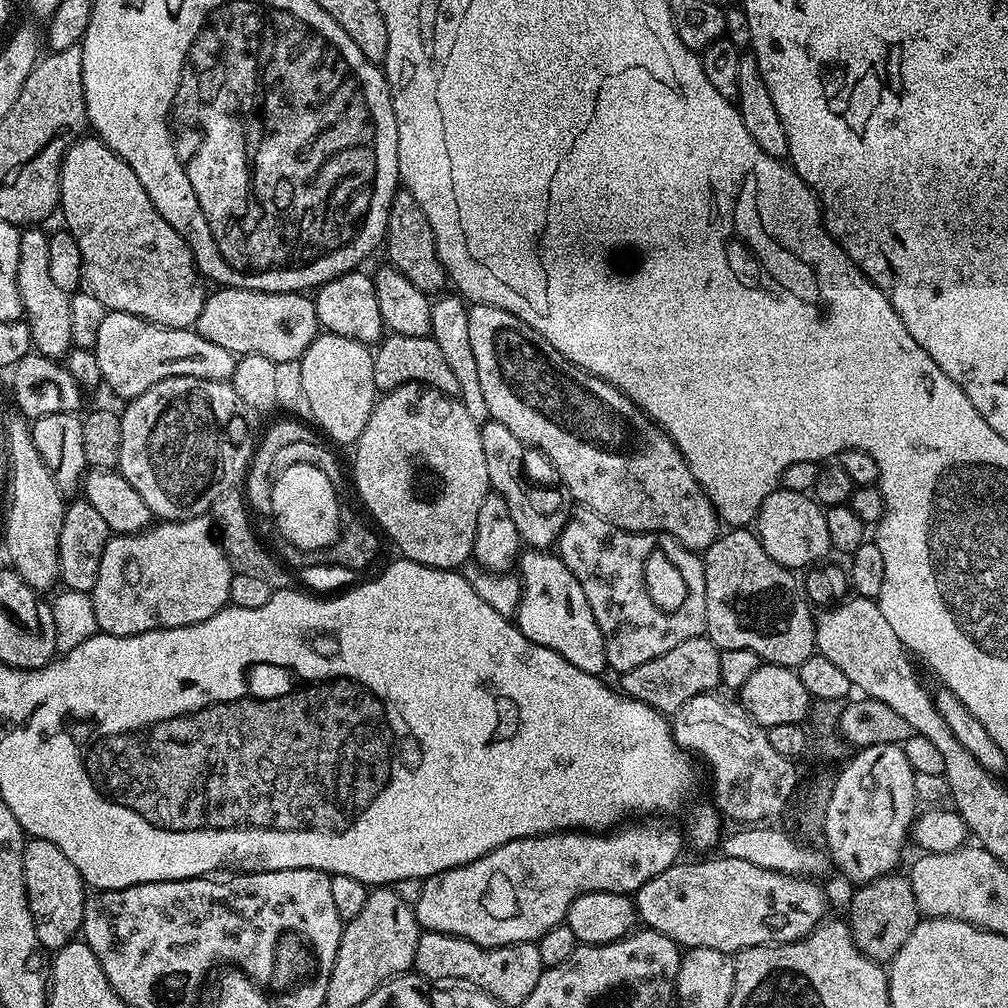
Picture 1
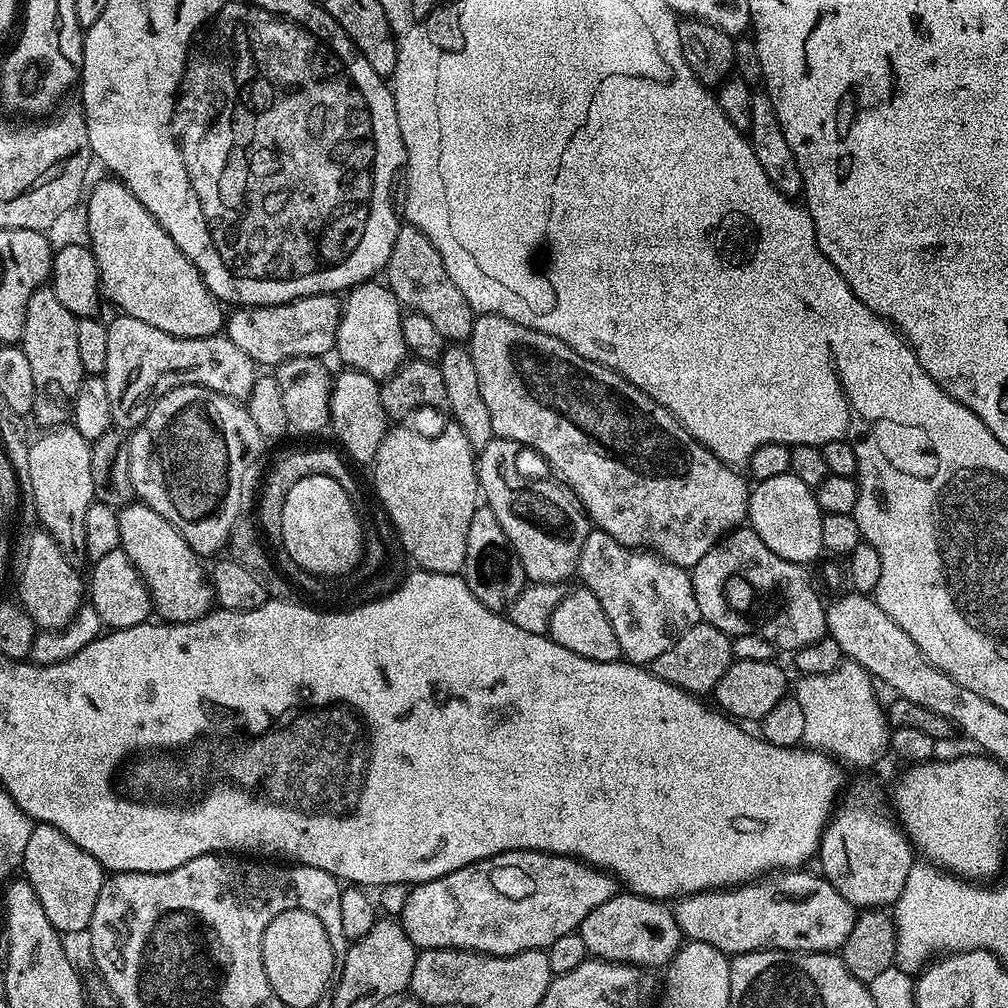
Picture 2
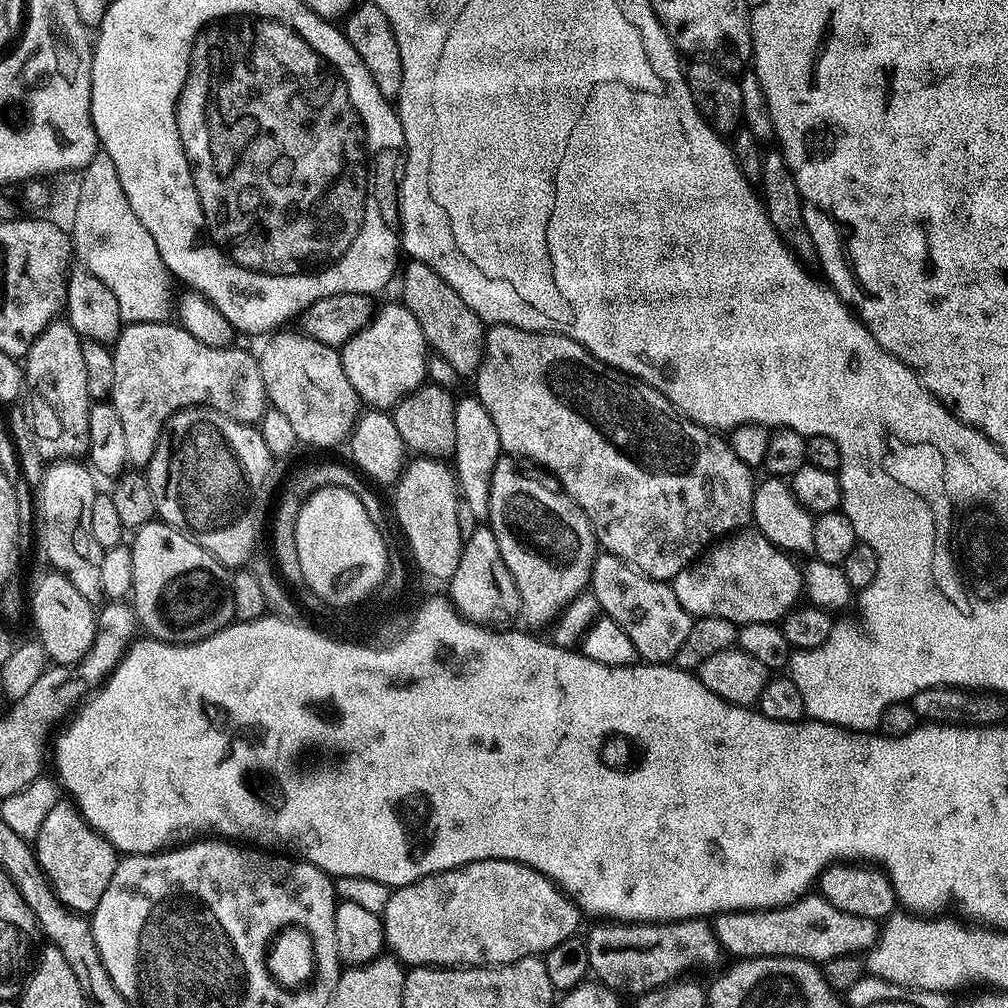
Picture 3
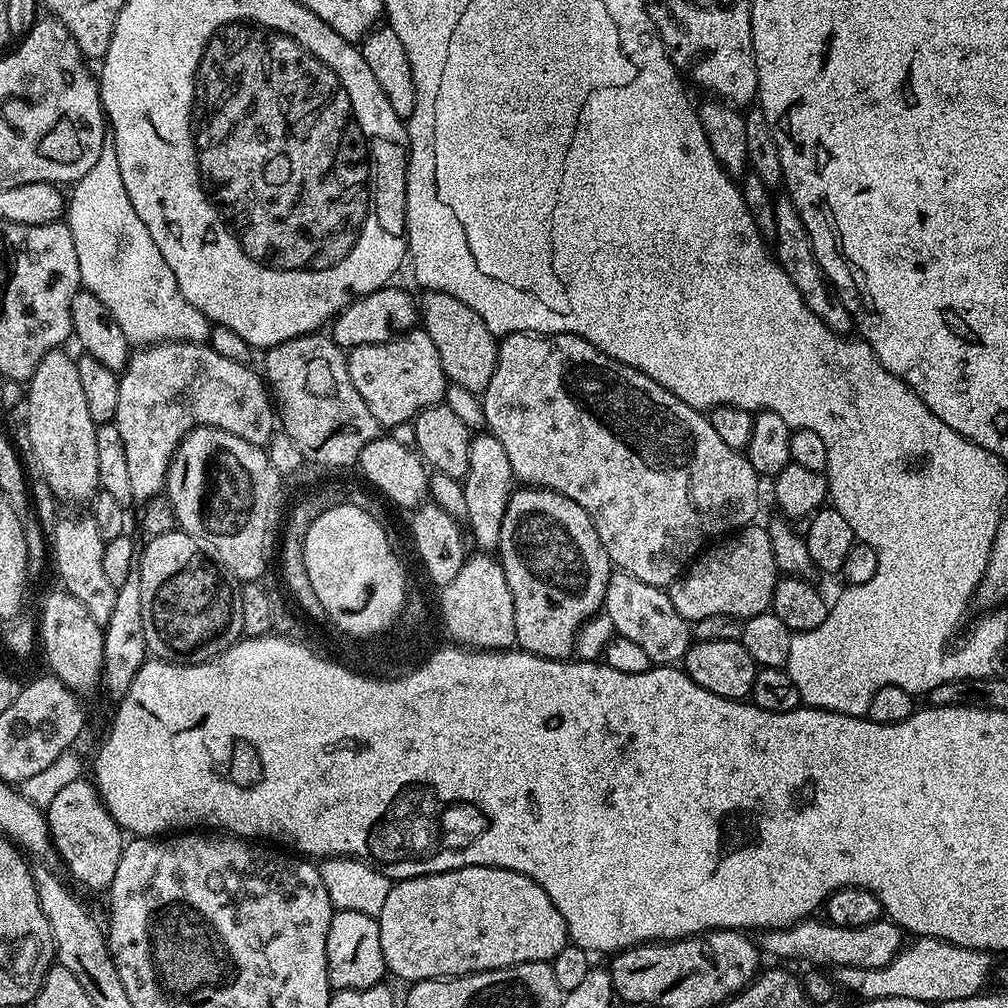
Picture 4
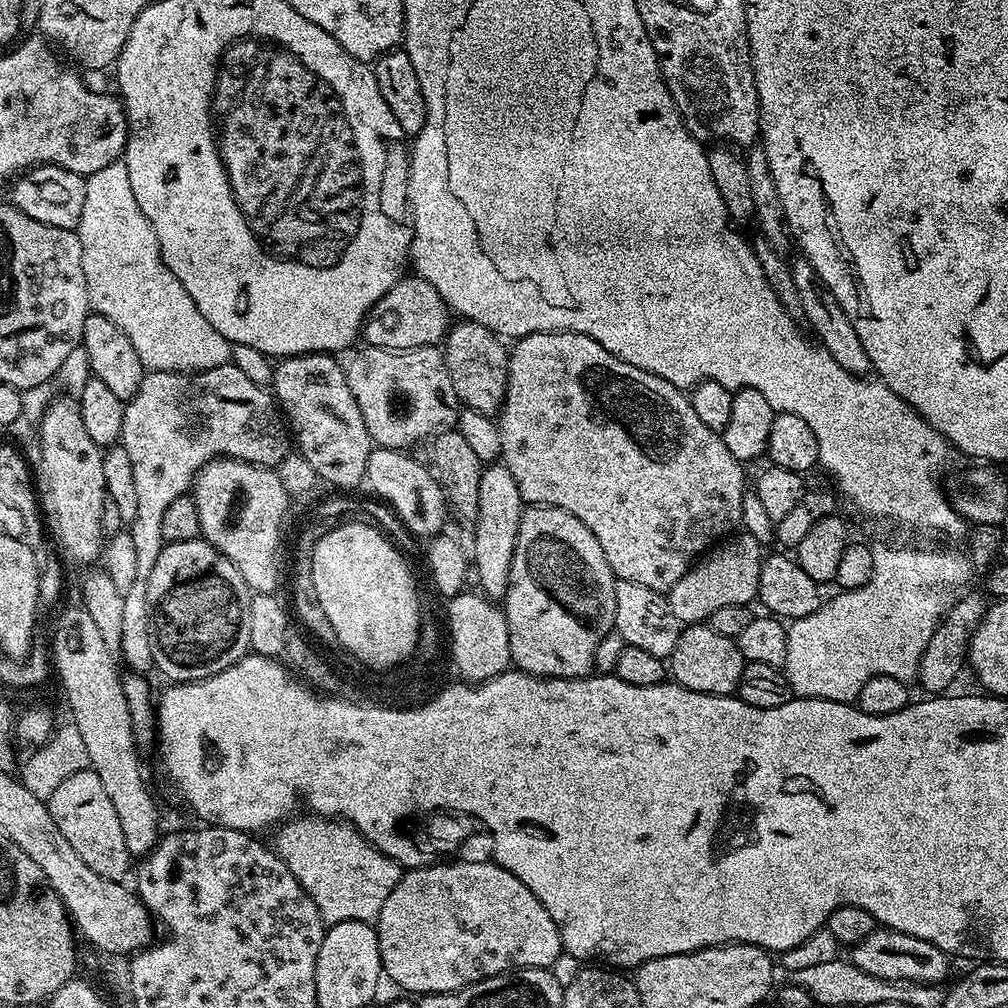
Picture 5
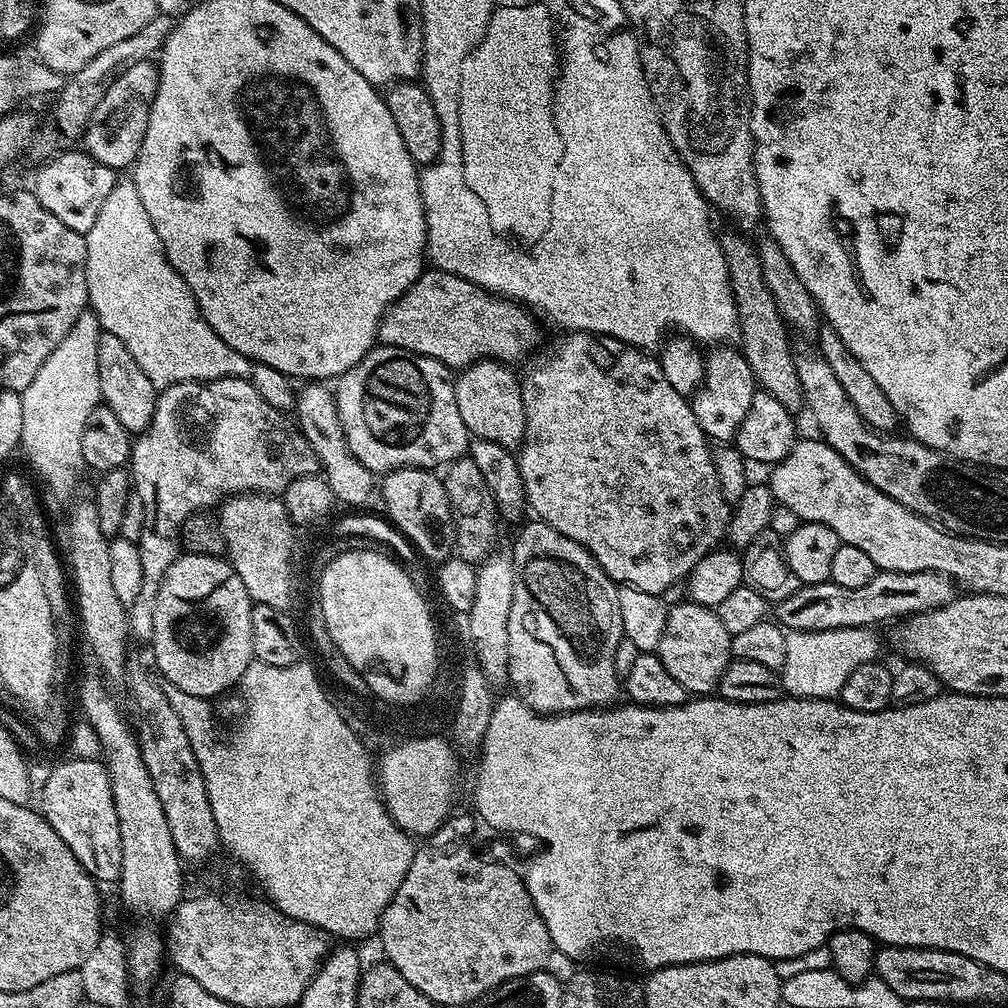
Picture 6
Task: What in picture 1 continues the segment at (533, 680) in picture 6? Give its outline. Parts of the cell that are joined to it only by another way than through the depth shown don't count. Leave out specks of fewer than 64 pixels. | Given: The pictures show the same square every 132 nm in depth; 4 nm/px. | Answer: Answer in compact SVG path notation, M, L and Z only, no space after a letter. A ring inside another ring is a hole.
M491 418L480 425L482 438L482 454L486 454L486 474L491 491L502 494L506 498L506 506L510 509L510 518L514 518L514 526L518 526L521 541L532 550L548 550L559 541L562 530L570 515L570 500L559 487L547 488L544 484L531 484L524 477L524 452L526 445L502 422Z

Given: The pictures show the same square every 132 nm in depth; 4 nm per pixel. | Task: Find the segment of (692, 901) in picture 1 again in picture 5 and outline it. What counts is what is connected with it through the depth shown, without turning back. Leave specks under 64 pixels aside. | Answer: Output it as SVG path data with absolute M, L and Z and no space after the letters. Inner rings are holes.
M877 926L866 938L851 945L850 963L858 966L858 970L866 970L866 974L874 974L874 978L895 980L906 984L943 985L948 976L950 958L938 946L926 942L922 938L914 938L910 934L902 934L898 930L890 930Z

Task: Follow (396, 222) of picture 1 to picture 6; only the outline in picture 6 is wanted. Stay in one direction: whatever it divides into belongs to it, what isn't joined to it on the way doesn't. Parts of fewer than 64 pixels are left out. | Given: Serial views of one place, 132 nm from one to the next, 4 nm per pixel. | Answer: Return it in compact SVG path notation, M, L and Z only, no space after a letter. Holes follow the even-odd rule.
M480 360L459 373L454 380L454 402L458 402L458 414L462 414L462 422L466 422L466 430L478 440L496 442L506 448L519 449L524 443L526 434L526 410L522 402L522 380L512 373L509 365L498 360Z

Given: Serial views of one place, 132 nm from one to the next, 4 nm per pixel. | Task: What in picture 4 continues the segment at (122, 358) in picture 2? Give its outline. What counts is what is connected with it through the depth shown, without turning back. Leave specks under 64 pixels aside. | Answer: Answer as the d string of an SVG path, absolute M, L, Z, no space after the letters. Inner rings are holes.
M185 340L140 346L129 355L128 364L119 373L118 410L114 423L126 446L133 501L143 502L161 495L176 447L193 428L214 426L230 434L238 434L238 438L246 438L246 442L251 444L267 446L270 443L278 431L278 412L261 373L256 373L254 369L247 364L230 362L230 358L222 358L222 354L218 354L207 343L191 344Z

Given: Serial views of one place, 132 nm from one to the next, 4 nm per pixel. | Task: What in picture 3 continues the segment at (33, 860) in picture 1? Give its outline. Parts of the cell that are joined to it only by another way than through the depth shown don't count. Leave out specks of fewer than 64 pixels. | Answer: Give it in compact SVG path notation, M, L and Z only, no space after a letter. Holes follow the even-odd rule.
M71 802L53 804L42 830L34 838L36 857L54 894L72 912L90 914L102 899L118 863L118 853L105 836L99 836Z

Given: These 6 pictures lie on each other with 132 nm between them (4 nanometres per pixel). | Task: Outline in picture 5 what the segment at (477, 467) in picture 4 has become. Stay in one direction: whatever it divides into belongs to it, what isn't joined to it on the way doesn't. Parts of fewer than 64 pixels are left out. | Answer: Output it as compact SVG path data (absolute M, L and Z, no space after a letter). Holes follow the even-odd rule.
M503 462L489 463L482 474L482 482L478 482L478 514L474 521L476 537L472 540L472 548L470 544L470 556L474 561L474 580L476 576L480 583L479 591L496 602L503 601L508 592L510 566L525 507L514 474L510 474Z

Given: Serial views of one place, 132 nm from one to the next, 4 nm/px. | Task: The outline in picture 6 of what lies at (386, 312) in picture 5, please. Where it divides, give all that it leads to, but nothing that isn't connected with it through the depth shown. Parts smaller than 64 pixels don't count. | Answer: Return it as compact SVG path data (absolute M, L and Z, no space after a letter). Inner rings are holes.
M432 266L388 307L388 313L380 319L378 340L390 348L434 358L450 370L463 370L480 360L498 360L512 366L540 344L535 319L523 304L494 296L474 282L458 278L458 274Z

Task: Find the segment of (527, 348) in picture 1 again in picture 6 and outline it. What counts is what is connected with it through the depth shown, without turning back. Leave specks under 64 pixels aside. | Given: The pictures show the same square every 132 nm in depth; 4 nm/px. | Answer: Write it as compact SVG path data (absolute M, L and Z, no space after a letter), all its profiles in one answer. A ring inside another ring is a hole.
M572 330L564 334L528 373L523 373L520 389L526 410L526 434L524 443L518 449L518 459L528 508L533 512L531 515L558 530L558 534L566 534L566 538L581 544L617 586L637 588L646 590L646 594L664 596L667 588L674 587L679 580L681 583L692 573L694 566L702 562L705 554L713 551L719 545L716 544L719 540L725 539L730 505L726 502L716 477L716 462L710 441L702 426L698 426L698 418L694 418L689 397L678 394L678 390L674 390L674 386L666 382L666 374L662 374L660 361L655 355L632 348L609 336Z

